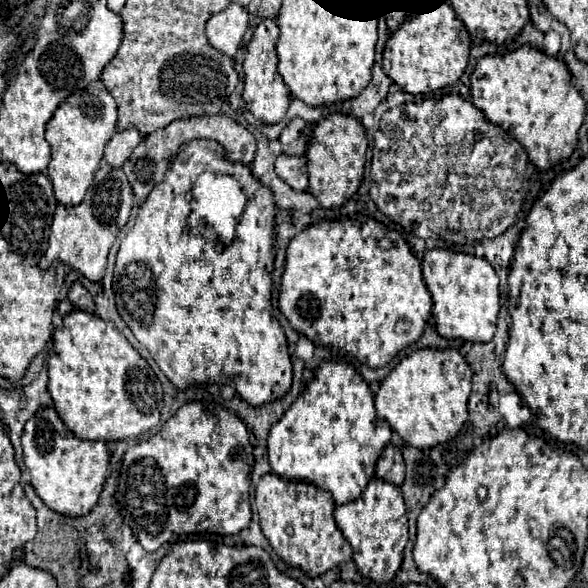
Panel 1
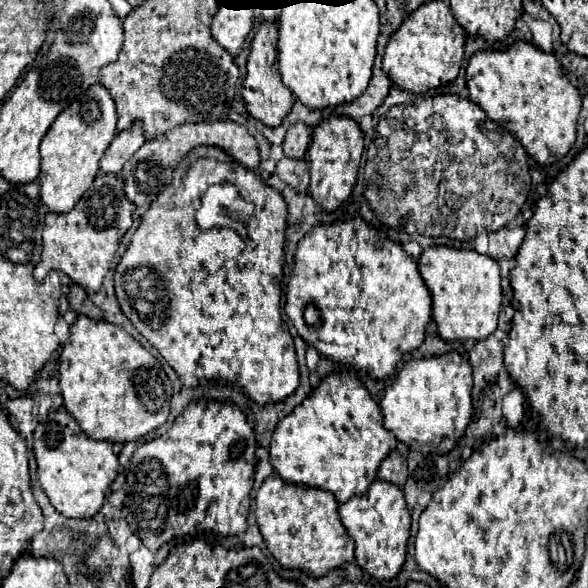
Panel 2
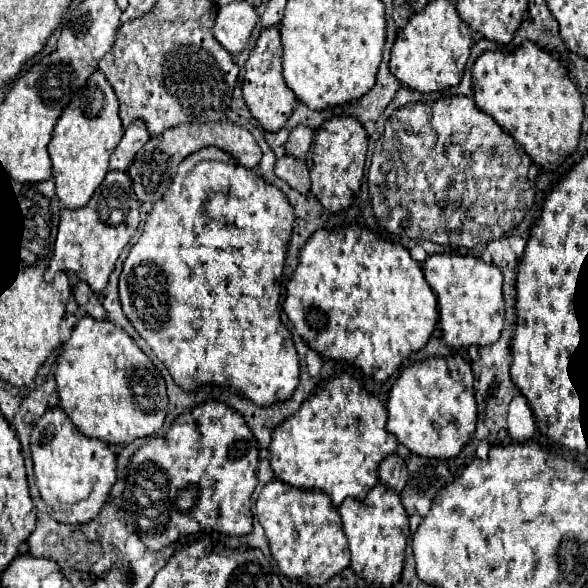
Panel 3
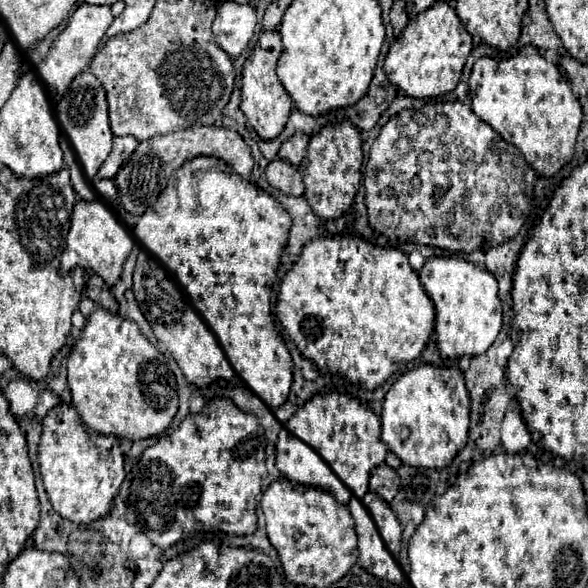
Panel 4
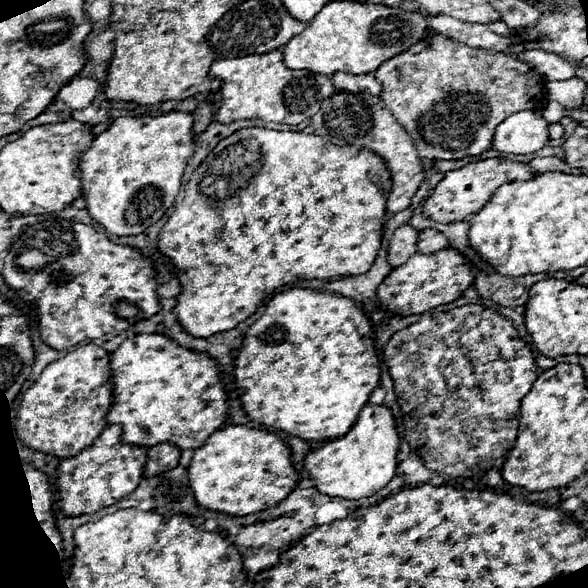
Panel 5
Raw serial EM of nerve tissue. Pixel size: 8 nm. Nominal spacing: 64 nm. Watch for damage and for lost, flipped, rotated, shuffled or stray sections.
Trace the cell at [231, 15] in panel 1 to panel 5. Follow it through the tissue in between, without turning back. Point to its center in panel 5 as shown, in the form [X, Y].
[524, 133]

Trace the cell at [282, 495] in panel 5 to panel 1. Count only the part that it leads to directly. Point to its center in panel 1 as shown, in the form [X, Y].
[423, 400]

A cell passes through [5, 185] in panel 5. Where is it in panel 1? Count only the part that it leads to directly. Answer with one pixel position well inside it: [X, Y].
[68, 472]

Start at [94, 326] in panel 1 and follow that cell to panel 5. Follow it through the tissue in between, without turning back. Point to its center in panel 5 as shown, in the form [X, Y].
[131, 170]

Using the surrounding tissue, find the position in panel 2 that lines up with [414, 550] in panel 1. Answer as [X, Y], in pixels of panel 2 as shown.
[417, 544]

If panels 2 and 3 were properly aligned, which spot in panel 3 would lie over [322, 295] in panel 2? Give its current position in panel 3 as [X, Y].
[324, 293]

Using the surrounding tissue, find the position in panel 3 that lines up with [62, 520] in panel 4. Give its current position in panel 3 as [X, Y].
[58, 523]

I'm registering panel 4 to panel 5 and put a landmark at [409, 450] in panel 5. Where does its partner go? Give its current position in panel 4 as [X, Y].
[481, 257]

